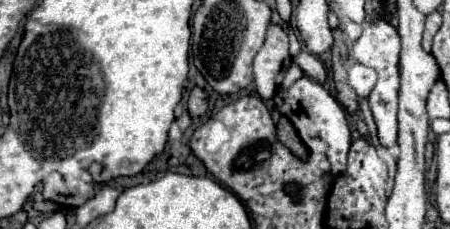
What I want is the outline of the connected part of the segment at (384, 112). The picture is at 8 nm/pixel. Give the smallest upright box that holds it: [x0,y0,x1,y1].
[353,21,401,147]

